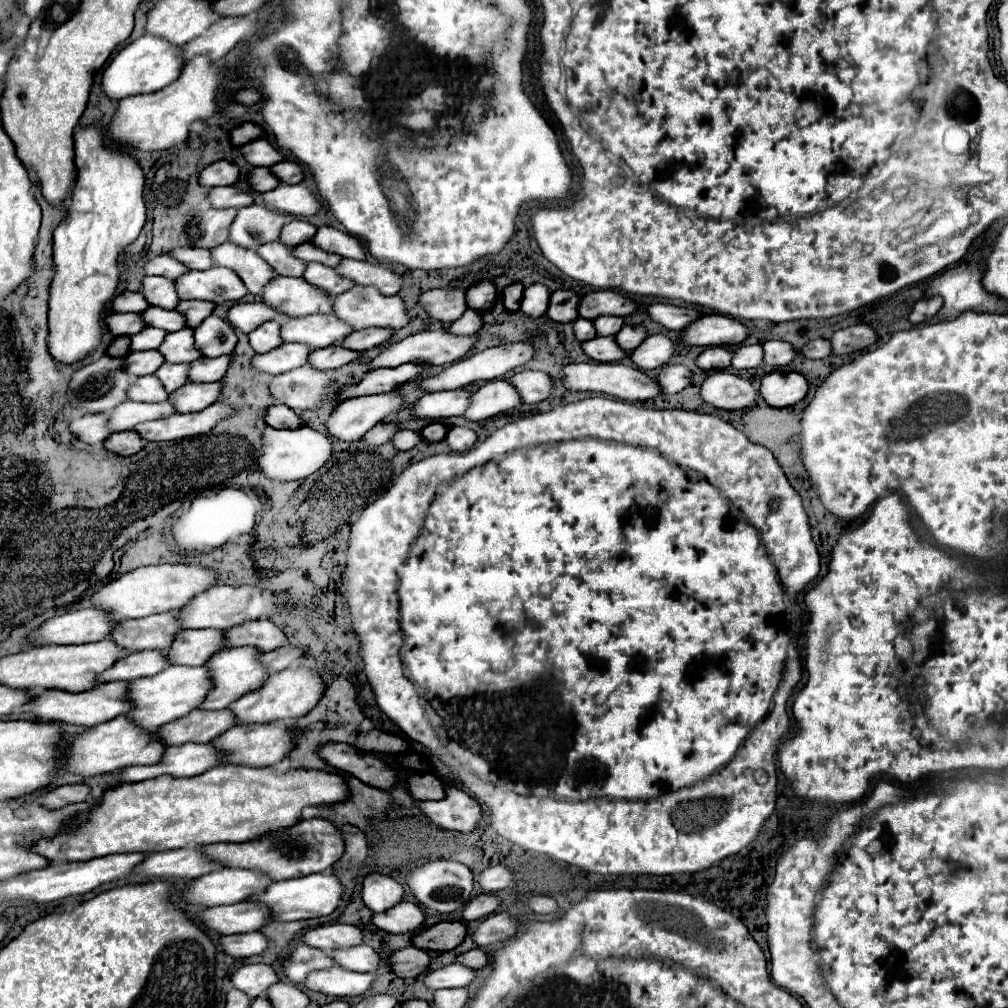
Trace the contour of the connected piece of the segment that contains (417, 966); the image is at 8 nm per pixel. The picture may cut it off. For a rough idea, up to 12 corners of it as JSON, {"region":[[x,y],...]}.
{"region":[[408,946],[396,950],[390,966],[400,978],[428,970],[428,952]]}

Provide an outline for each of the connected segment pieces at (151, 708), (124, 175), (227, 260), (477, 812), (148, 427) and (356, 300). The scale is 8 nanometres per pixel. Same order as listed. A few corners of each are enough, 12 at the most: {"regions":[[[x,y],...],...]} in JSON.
{"regions":[[[172,666],[130,682],[128,714],[156,730],[196,710],[208,666]],[[74,136],[76,184],[54,232],[48,352],[104,334],[118,256],[146,222],[144,172]],[[232,242],[212,248],[216,266],[234,270],[254,296],[276,272],[254,250]],[[456,786],[446,798],[420,802],[438,826],[472,832],[484,818],[480,804]],[[212,404],[196,414],[172,414],[138,424],[148,442],[180,440],[210,432],[228,404]],[[354,286],[334,314],[354,330],[404,328],[404,300]]]}

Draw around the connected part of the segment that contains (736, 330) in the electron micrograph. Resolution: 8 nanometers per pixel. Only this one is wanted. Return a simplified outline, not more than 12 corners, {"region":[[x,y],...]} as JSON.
{"region":[[720,314],[702,316],[684,330],[690,346],[738,346],[750,330]]}

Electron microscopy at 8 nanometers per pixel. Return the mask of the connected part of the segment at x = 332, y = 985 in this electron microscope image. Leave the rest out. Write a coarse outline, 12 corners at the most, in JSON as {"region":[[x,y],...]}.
{"region":[[340,966],[310,972],[304,986],[334,998],[362,996],[376,974]]}

